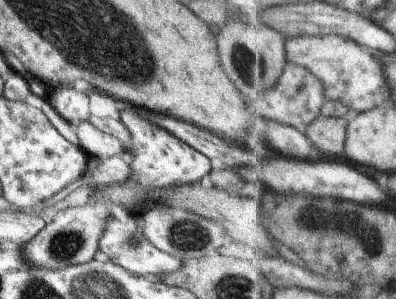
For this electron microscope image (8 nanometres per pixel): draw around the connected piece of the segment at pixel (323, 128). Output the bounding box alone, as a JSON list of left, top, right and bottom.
[306,115,348,156]

